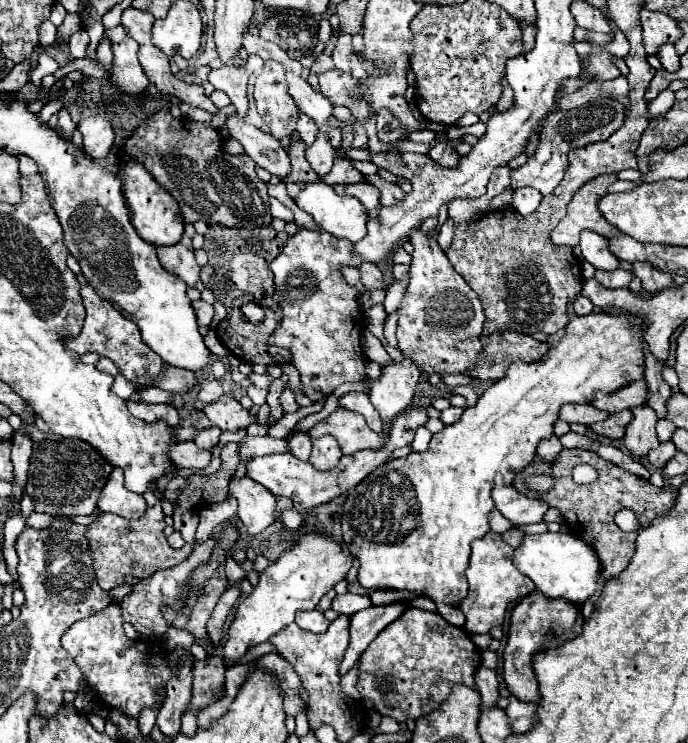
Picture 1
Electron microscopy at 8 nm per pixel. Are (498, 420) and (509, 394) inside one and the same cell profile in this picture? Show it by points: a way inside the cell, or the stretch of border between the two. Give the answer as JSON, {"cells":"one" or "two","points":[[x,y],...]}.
{"cells":"one","points":[[504,407]]}

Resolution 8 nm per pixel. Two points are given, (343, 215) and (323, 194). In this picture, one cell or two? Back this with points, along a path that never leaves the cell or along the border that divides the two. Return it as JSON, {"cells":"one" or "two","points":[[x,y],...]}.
{"cells":"one","points":[[334,205]]}

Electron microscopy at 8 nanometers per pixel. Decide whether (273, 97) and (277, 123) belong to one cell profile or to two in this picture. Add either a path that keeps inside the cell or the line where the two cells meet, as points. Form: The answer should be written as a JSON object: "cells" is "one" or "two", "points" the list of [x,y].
{"cells":"one","points":[[273,110]]}

